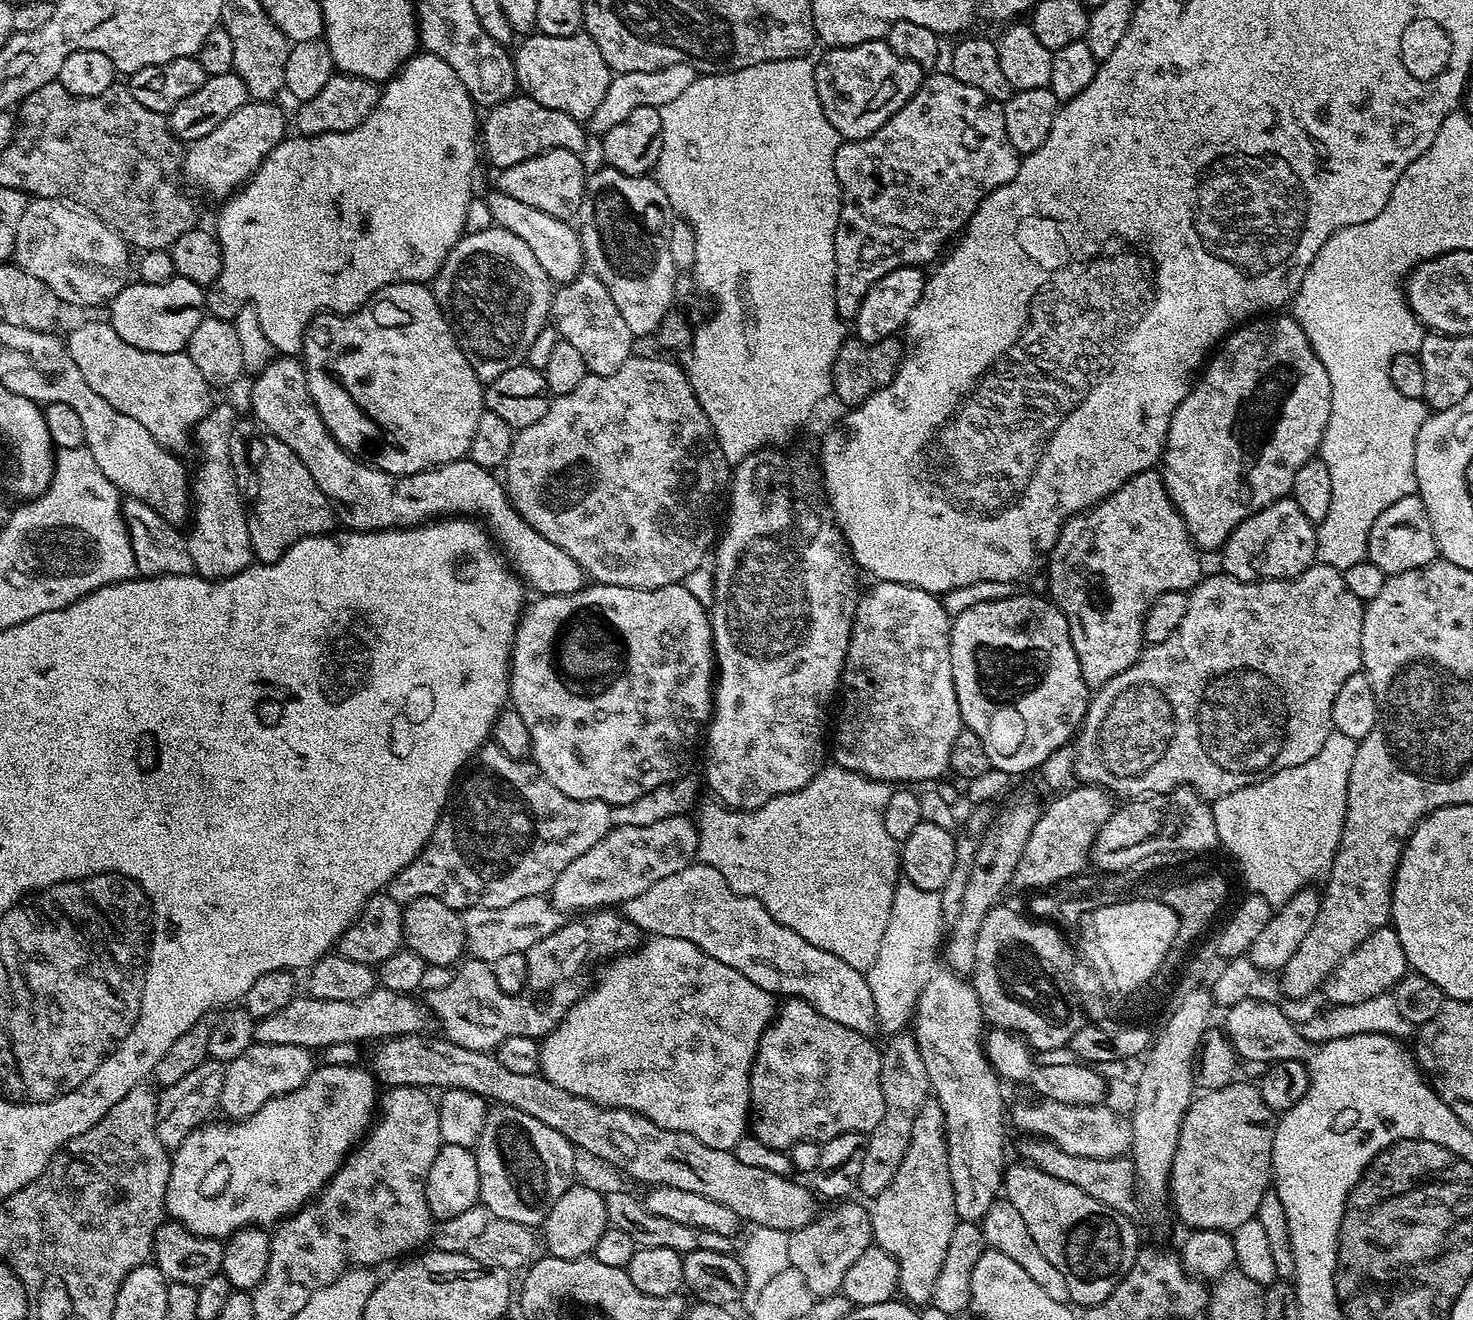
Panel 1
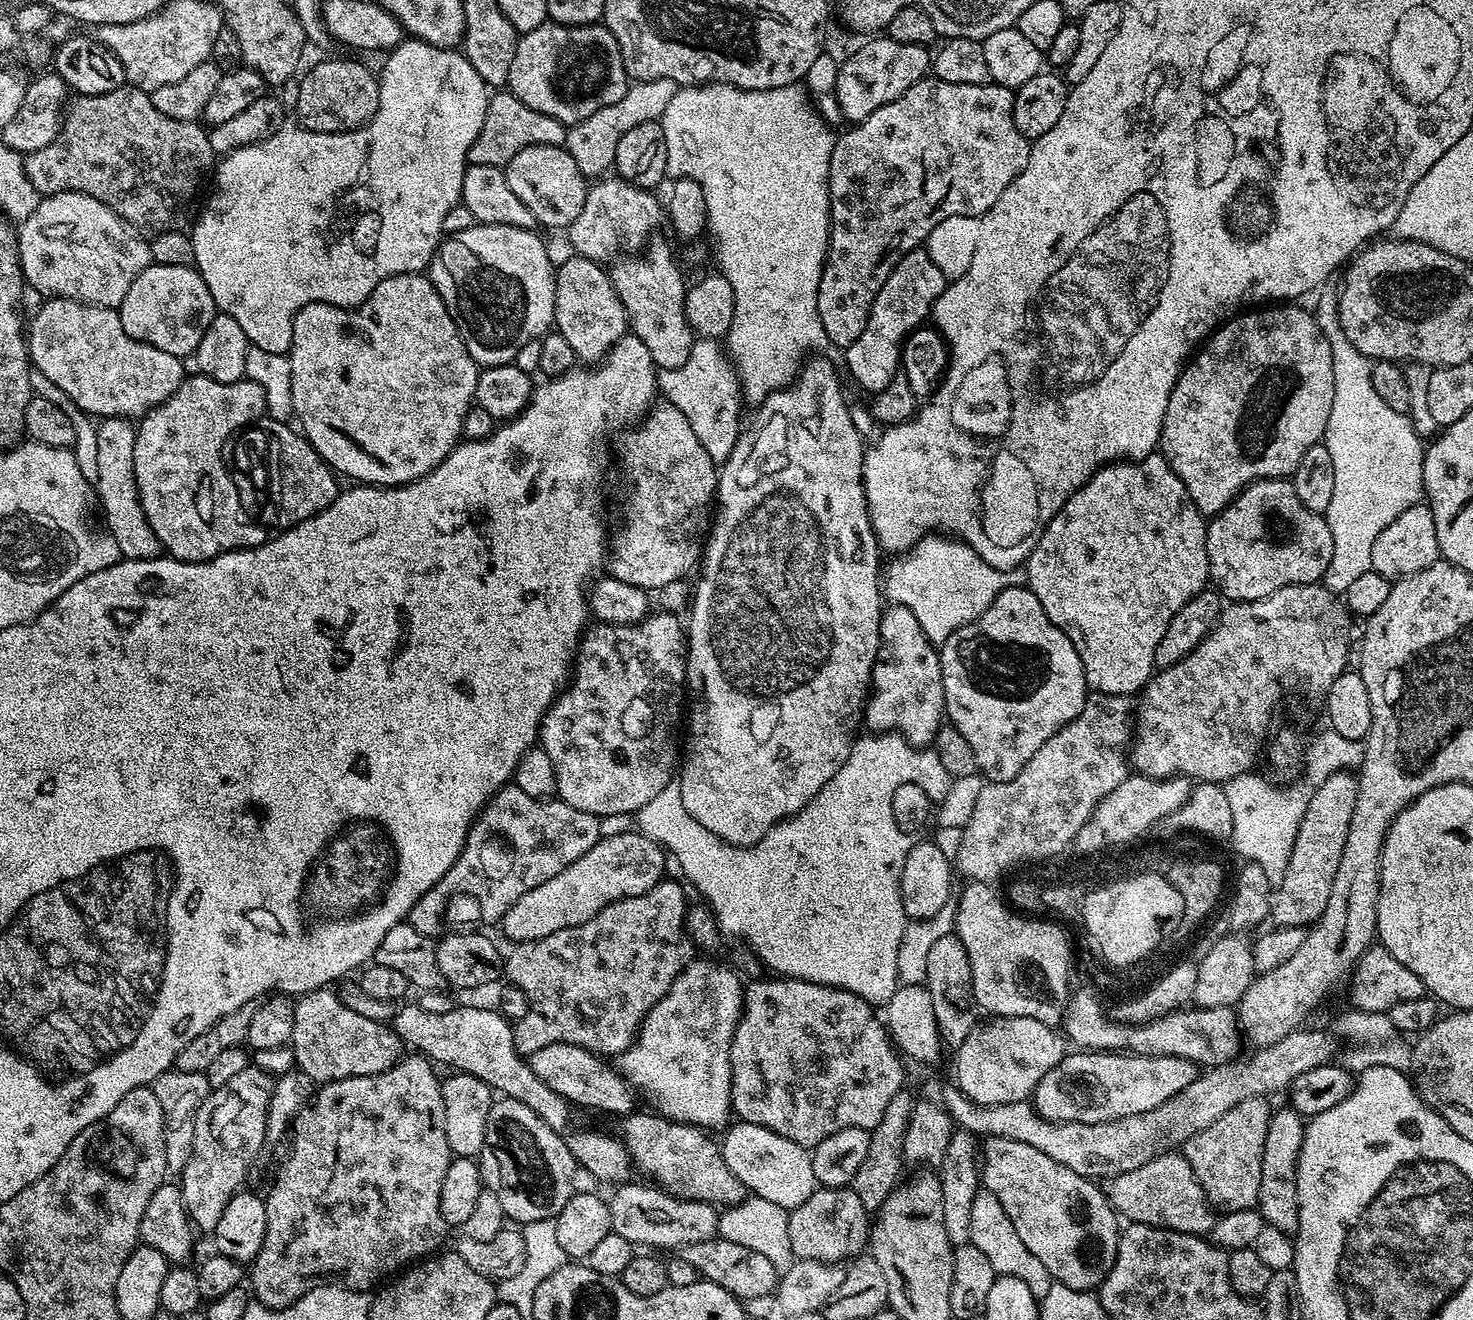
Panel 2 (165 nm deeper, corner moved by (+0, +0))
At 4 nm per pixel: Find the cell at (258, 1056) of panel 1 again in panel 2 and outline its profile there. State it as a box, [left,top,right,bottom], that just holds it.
[179,1066,273,1234]

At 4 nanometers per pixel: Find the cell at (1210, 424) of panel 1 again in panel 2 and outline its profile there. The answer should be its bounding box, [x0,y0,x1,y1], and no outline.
[1158,302,1334,518]

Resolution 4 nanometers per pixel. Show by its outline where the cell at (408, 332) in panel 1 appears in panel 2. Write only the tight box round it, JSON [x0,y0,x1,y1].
[287,272,481,486]

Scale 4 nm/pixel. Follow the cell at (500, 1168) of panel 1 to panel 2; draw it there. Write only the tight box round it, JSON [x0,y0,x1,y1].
[478,1098,578,1226]

